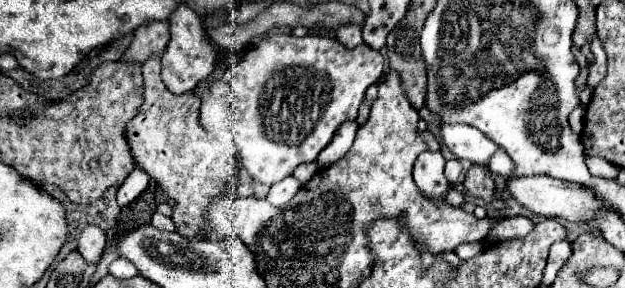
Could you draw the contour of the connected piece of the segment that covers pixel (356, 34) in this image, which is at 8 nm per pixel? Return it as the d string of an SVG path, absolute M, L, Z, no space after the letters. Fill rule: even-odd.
M339 27L339 29L337 29L337 39L339 39L345 47L357 47L359 43L363 43L361 27Z

